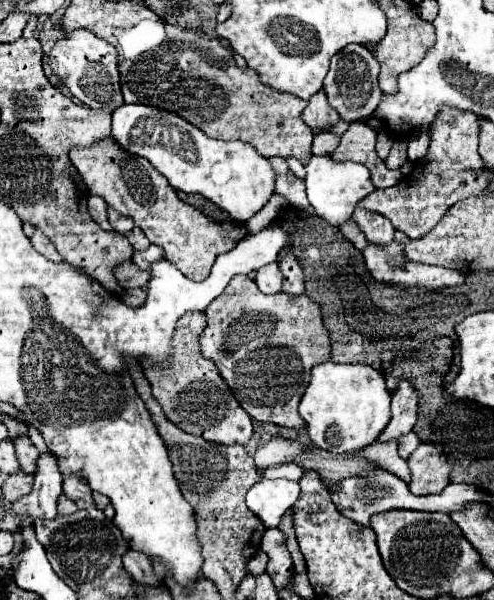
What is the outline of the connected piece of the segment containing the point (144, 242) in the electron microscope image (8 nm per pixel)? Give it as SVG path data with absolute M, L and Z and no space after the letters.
M133 228L129 234L127 234L127 238L129 238L129 242L131 242L131 246L135 248L135 250L145 250L151 242L147 240L147 236L143 234L143 230L141 228Z

